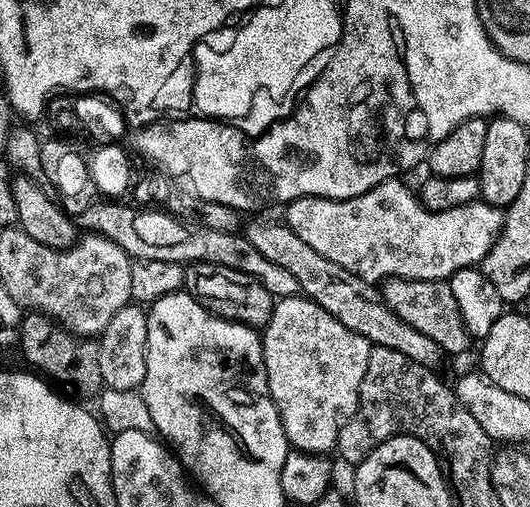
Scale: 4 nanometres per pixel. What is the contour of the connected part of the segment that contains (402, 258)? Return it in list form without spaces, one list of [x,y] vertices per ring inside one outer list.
[[[387,178],[376,184],[376,188],[351,198],[298,198],[285,210],[285,225],[290,226],[292,232],[308,244],[308,248],[316,248],[316,252],[320,252],[320,256],[328,256],[332,264],[340,264],[340,268],[375,284],[381,283],[387,276],[436,282],[449,279],[457,270],[477,267],[498,239],[504,217],[499,207],[481,200],[460,208],[448,208],[448,212],[425,210],[418,201],[417,193],[409,190],[398,178]]]

